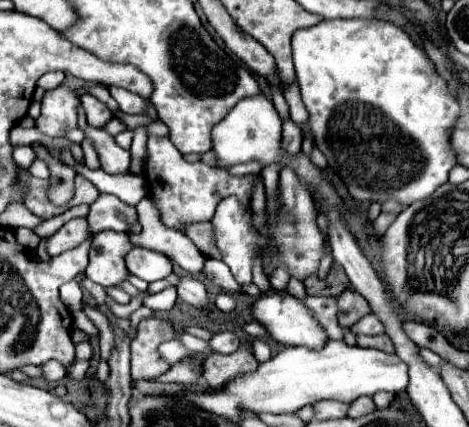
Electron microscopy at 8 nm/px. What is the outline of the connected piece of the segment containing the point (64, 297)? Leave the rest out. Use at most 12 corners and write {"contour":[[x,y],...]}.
{"contour":[[77,281],[61,285],[61,301],[71,309],[83,309],[83,291]]}

